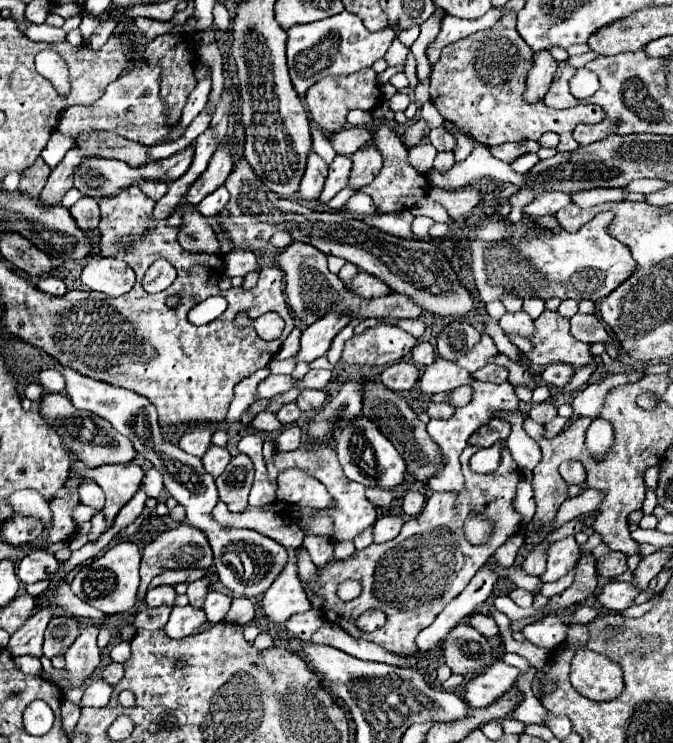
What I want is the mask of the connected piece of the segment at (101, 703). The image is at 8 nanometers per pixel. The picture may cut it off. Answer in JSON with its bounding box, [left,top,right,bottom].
[82,677,112,707]

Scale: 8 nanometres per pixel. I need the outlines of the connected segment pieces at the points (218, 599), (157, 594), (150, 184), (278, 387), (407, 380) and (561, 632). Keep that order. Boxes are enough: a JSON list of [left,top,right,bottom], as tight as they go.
[[204,591,232,621],[144,587,176,607],[138,181,166,201],[256,375,296,399],[380,361,418,391],[522,614,566,651]]

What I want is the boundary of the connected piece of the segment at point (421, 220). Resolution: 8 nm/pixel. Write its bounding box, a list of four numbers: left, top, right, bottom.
[412,217,432,239]

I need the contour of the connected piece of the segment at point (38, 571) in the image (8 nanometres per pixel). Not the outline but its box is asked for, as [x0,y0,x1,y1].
[18,549,60,583]

